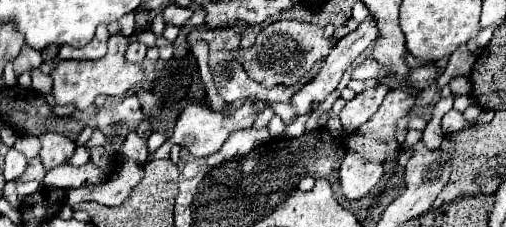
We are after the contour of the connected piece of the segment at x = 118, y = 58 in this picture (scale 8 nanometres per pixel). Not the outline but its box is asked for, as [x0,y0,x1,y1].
[53,34,145,110]

